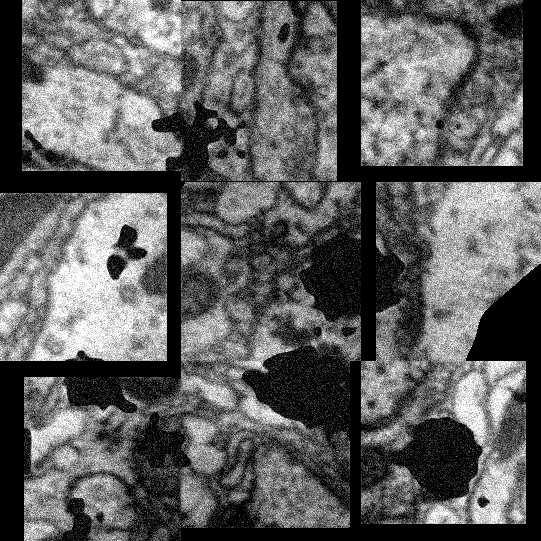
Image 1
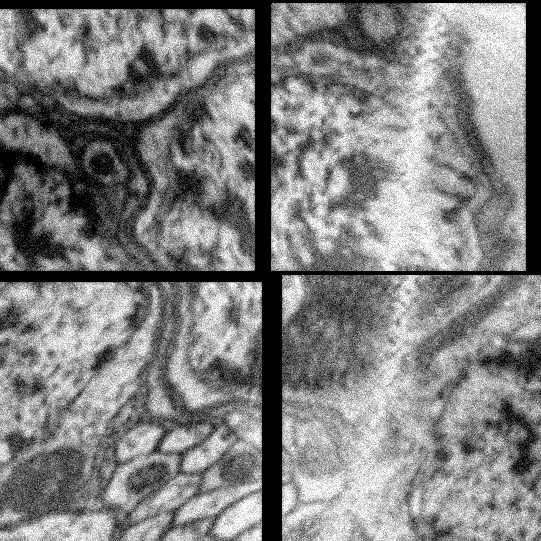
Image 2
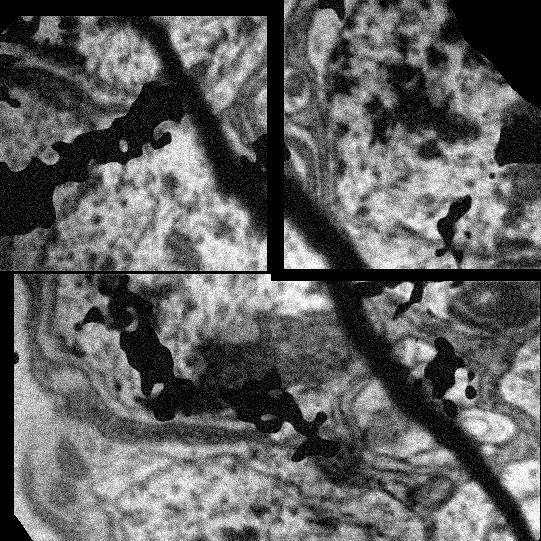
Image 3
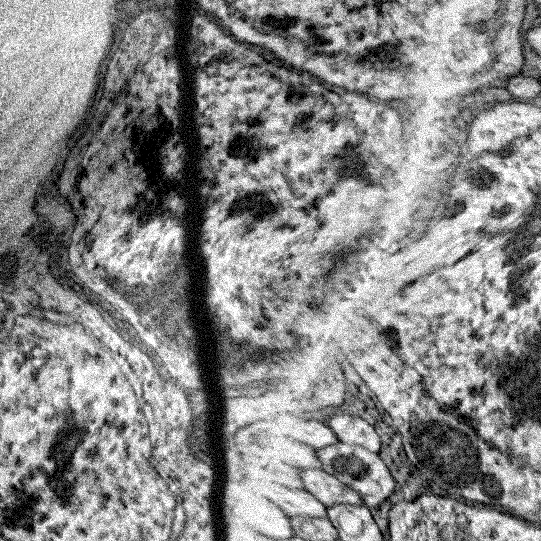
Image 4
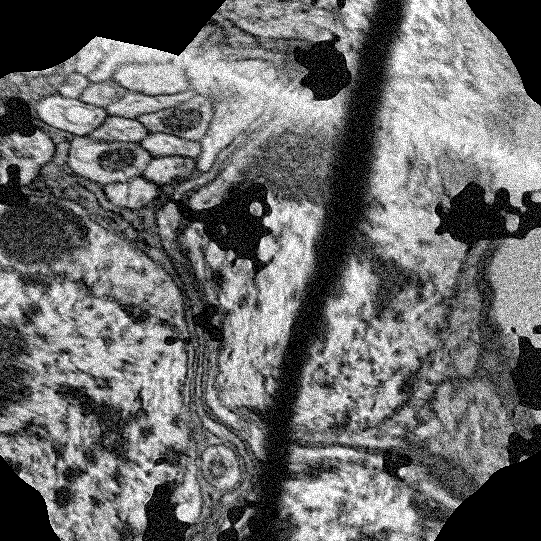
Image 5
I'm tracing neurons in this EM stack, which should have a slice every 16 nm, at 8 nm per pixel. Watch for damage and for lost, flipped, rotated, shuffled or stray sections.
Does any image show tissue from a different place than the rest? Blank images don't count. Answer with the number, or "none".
1

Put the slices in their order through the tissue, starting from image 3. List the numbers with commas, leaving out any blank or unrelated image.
3, 5, 4, 2

